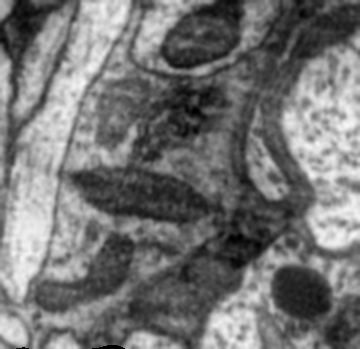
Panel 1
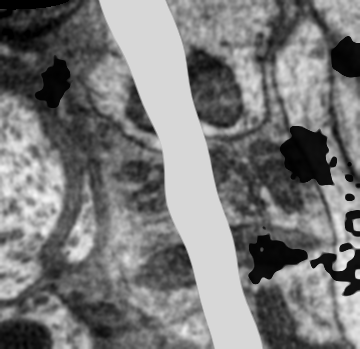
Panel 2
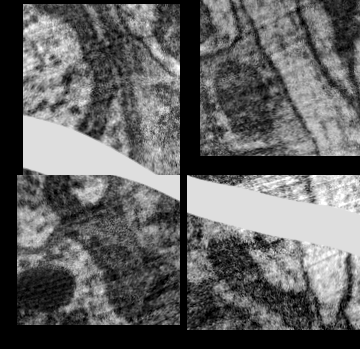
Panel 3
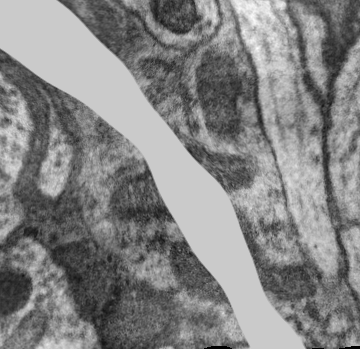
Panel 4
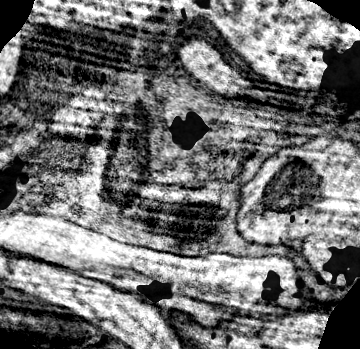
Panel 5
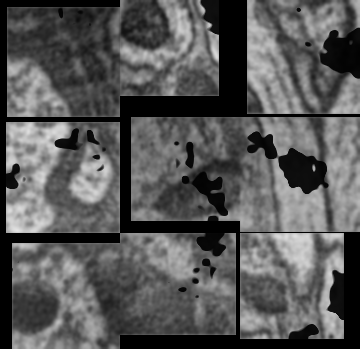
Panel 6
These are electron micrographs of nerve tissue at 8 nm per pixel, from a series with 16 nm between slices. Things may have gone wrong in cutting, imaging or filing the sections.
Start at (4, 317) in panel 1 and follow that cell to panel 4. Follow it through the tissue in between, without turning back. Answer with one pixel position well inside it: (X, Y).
(341, 321)

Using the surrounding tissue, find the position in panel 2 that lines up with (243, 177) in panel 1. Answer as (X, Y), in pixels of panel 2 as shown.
(97, 247)

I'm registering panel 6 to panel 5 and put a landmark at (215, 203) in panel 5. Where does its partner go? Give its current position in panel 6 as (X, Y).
(176, 86)

